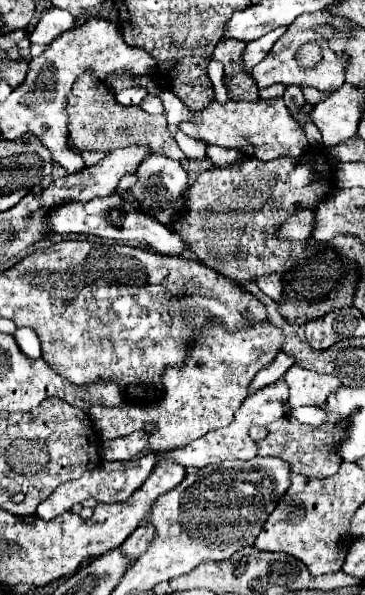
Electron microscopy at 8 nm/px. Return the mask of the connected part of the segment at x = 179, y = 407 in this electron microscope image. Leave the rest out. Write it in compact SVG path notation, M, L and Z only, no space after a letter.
M218 318L206 322L196 330L194 338L186 344L186 358L182 366L168 366L162 374L165 387L160 406L128 404L118 408L90 406L88 416L102 441L128 436L136 430L144 430L144 422L154 422L158 430L150 434L150 452L174 450L190 444L210 430L224 428L232 422L234 412L248 396L248 384L254 374L266 368L278 352L282 352L284 330L268 322L250 322L242 330L226 330Z

